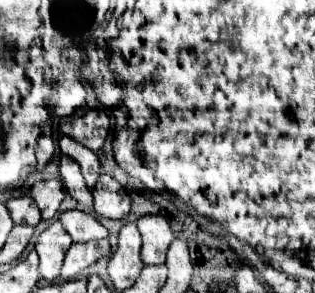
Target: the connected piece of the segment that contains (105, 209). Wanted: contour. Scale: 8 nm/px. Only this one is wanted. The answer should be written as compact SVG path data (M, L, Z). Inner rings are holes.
M104 177L92 189L94 211L106 219L124 219L130 213L130 197L126 189L112 177Z

